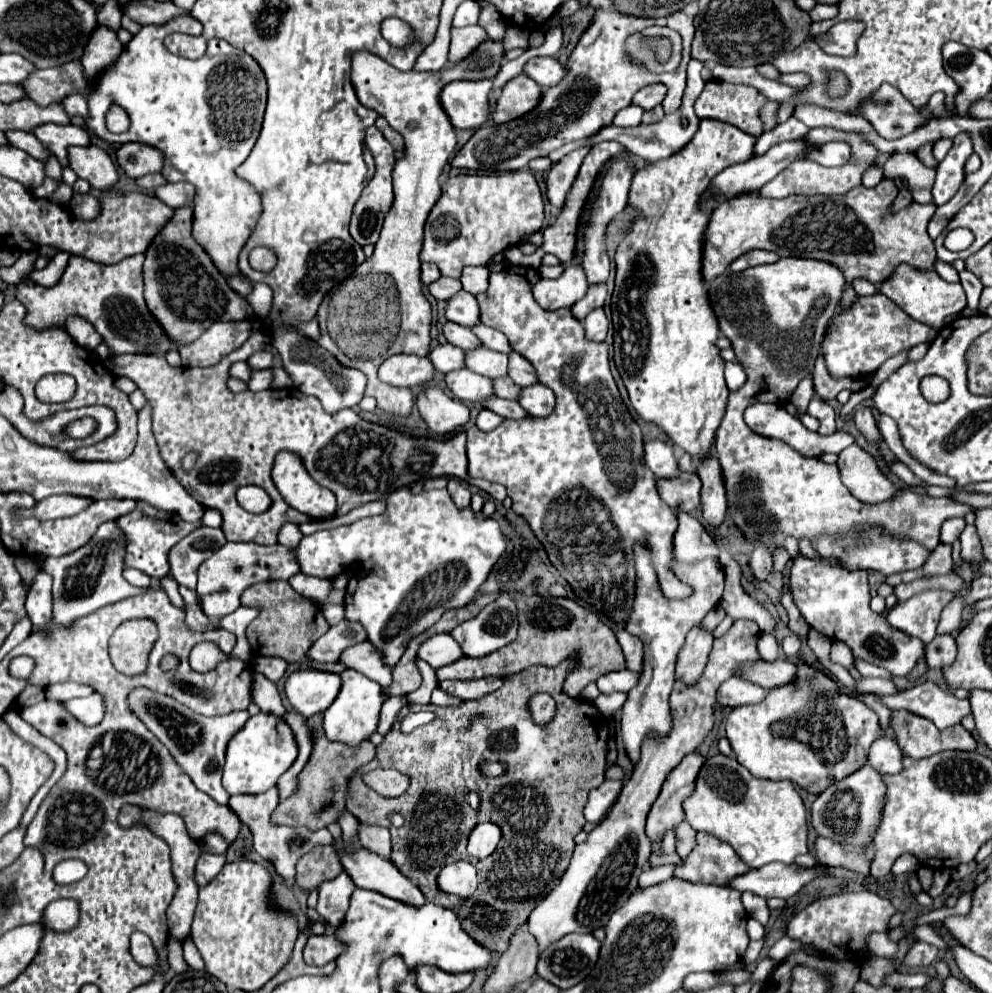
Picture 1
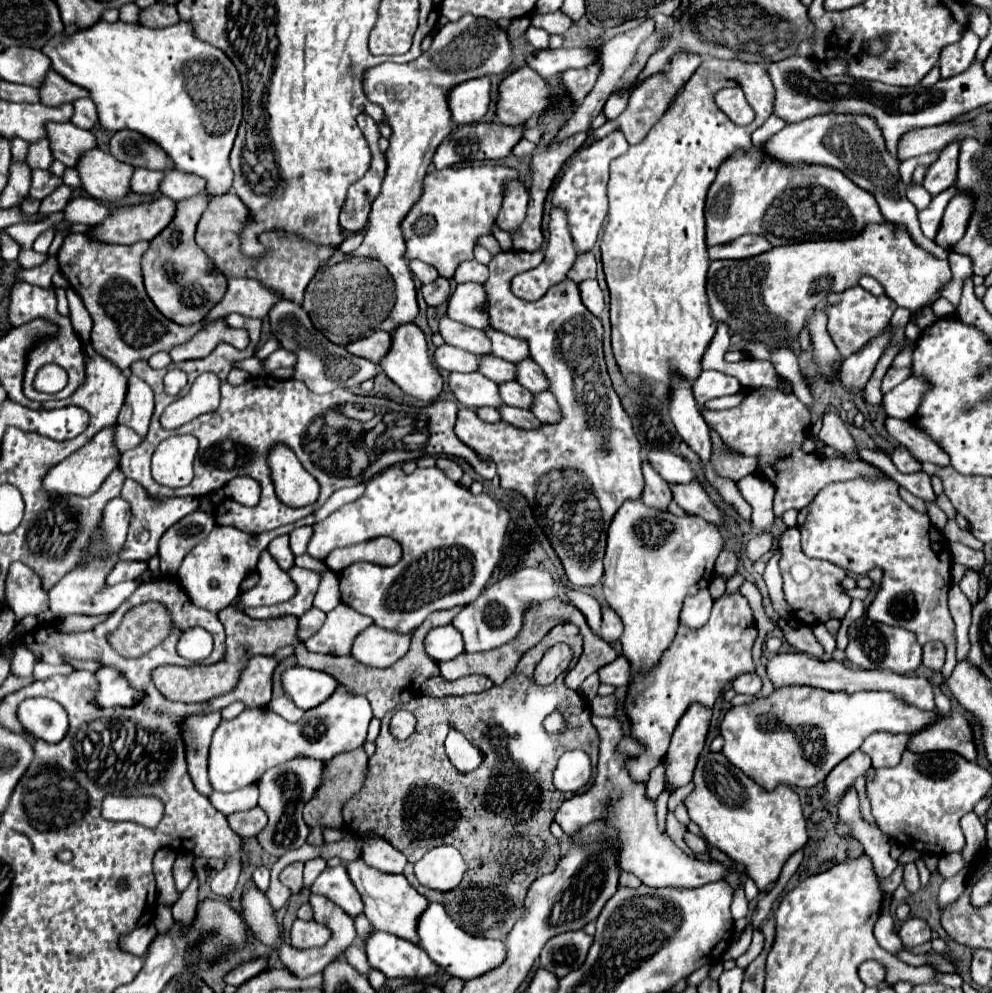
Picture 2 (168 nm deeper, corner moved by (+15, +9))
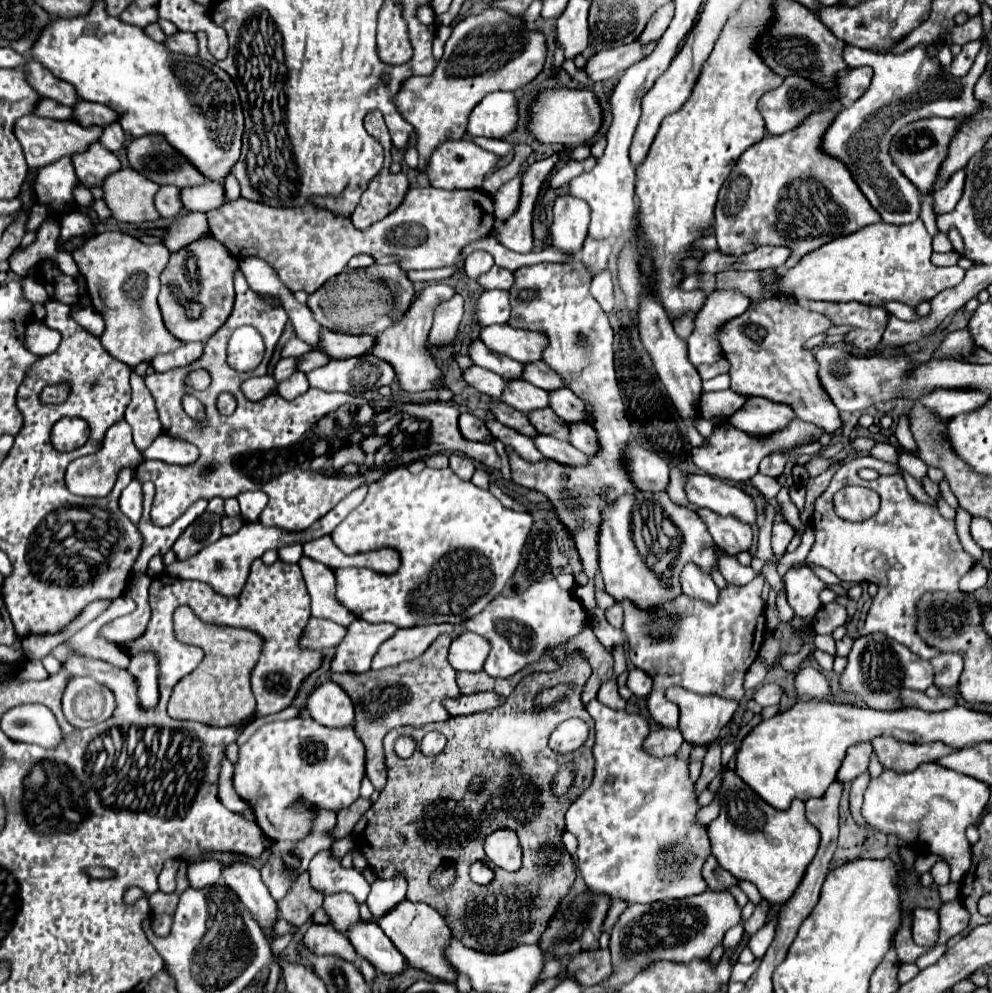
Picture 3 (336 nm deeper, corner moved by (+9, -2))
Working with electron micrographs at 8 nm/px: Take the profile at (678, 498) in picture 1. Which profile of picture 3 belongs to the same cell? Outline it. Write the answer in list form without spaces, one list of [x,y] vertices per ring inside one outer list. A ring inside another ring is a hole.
[[[698,509],[696,513],[706,523],[708,533],[712,535],[714,543],[720,549],[724,549],[730,555],[750,549],[752,527],[748,523],[742,523],[740,519],[734,519],[730,515],[718,515],[716,511],[706,511],[706,509]]]

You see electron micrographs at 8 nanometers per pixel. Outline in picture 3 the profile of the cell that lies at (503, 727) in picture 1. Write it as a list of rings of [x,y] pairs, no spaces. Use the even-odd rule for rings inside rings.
[[[574,655],[574,659],[566,659],[558,671],[552,673],[530,673],[526,675],[518,687],[512,691],[512,695],[496,709],[490,711],[480,711],[480,713],[470,713],[470,715],[458,715],[450,717],[442,723],[428,723],[422,727],[401,726],[392,729],[384,737],[384,753],[386,753],[386,767],[388,767],[388,783],[382,789],[380,797],[372,803],[372,807],[366,811],[364,819],[358,823],[354,829],[352,837],[358,839],[360,843],[354,843],[366,857],[368,865],[380,873],[382,877],[392,877],[396,873],[404,873],[408,879],[408,901],[422,901],[434,909],[440,911],[448,927],[452,929],[454,937],[458,937],[466,947],[482,951],[482,953],[504,953],[512,947],[524,945],[524,943],[538,943],[542,931],[546,929],[546,923],[554,909],[562,903],[562,899],[568,895],[568,889],[572,887],[576,879],[576,867],[572,857],[562,845],[562,833],[564,833],[564,813],[566,809],[576,801],[576,797],[585,791],[592,783],[592,773],[594,773],[594,757],[592,757],[592,745],[594,745],[594,729],[592,729],[592,719],[586,713],[582,701],[580,701],[580,691],[584,683],[590,677],[590,665],[582,655]],[[558,683],[568,683],[572,689],[570,693],[556,701],[550,707],[536,707],[534,699],[540,695],[540,691],[550,689]],[[568,717],[580,717],[590,725],[590,735],[586,743],[568,755],[556,753],[548,747],[548,735],[554,731],[558,723],[562,723]],[[438,731],[446,737],[446,749],[438,753],[436,757],[426,757],[420,749],[410,759],[400,759],[394,753],[394,739],[400,735],[412,735],[416,741],[420,741],[426,733]],[[562,763],[574,763],[576,765],[576,779],[566,795],[558,799],[554,793],[550,793],[550,783],[554,775],[558,773],[558,767]],[[482,775],[484,785],[474,791],[470,789],[470,781]],[[496,829],[516,829],[516,835],[520,839],[524,857],[522,857],[522,867],[514,873],[504,871],[500,867],[494,869],[494,881],[490,885],[476,885],[470,875],[468,867],[474,861],[488,863],[486,853],[482,849],[484,839],[488,833],[494,833]],[[452,863],[458,869],[458,879],[452,887],[446,891],[436,891],[428,885],[430,873],[444,865]]]

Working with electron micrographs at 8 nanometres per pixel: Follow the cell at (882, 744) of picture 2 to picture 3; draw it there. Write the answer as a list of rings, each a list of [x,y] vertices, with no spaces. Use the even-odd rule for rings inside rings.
[[[876,737],[872,741],[874,753],[880,759],[884,769],[908,773],[914,771],[920,763],[932,763],[954,749],[944,743],[924,743],[924,745],[912,745],[912,743],[898,743],[892,737]]]

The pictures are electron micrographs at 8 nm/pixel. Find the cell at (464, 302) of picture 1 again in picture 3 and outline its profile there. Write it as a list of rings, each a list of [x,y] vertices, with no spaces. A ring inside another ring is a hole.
[[[484,291],[476,301],[476,321],[484,329],[494,323],[506,323],[510,317],[508,291]]]

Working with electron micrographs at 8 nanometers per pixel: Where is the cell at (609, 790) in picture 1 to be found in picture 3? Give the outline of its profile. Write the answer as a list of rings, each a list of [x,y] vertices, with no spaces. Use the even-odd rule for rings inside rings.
[[[592,699],[586,705],[586,711],[596,725],[596,743],[592,749],[596,769],[592,785],[576,799],[576,803],[570,805],[566,813],[566,831],[578,839],[578,871],[584,877],[588,889],[606,893],[612,899],[624,899],[628,903],[654,903],[703,893],[707,884],[701,870],[711,854],[711,845],[706,827],[696,822],[696,811],[700,807],[694,799],[694,783],[688,779],[686,761],[676,757],[656,759],[644,753],[642,741],[650,733],[648,721],[644,717],[626,711],[612,711],[598,699]],[[666,850],[672,851],[674,863],[668,863],[664,855],[659,855]]]

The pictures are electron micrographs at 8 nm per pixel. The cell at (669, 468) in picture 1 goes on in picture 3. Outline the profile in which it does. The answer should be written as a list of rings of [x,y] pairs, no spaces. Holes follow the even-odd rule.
[[[690,473],[686,475],[684,491],[688,501],[696,507],[708,507],[722,515],[734,515],[750,525],[756,521],[754,499],[738,485],[714,479],[710,475]]]

